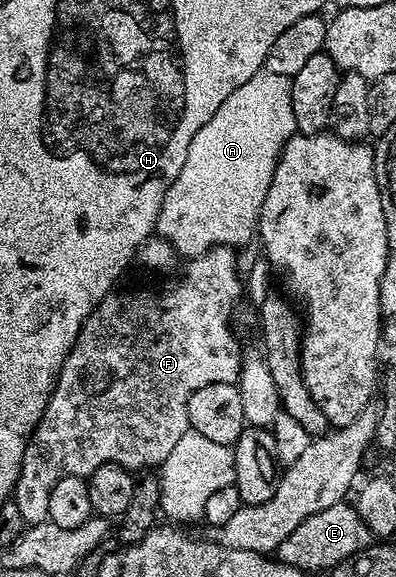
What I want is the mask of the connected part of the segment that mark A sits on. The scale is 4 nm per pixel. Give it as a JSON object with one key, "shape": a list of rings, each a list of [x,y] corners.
{"shape":[[[262,71],[251,75],[241,87],[235,87],[227,99],[191,139],[181,170],[169,184],[157,215],[155,233],[168,241],[182,258],[198,257],[217,245],[238,247],[254,240],[257,216],[261,213],[267,187],[271,185],[277,159],[286,141],[297,133],[295,111],[291,111],[291,81],[283,75]]]}

